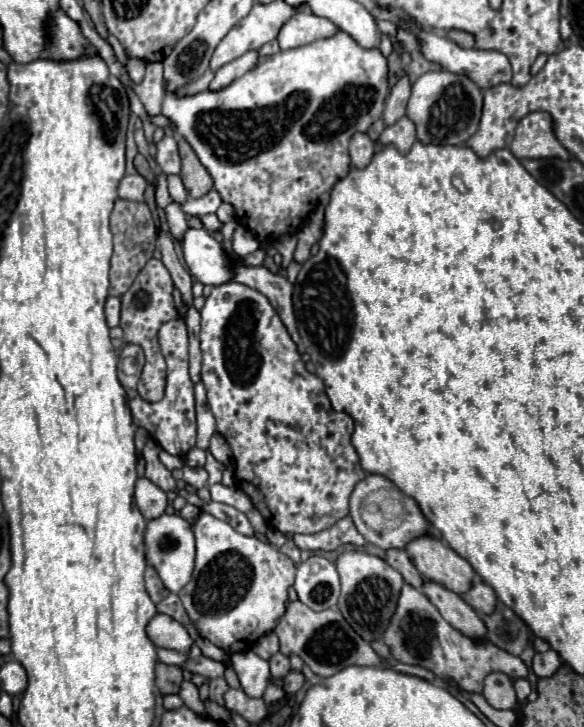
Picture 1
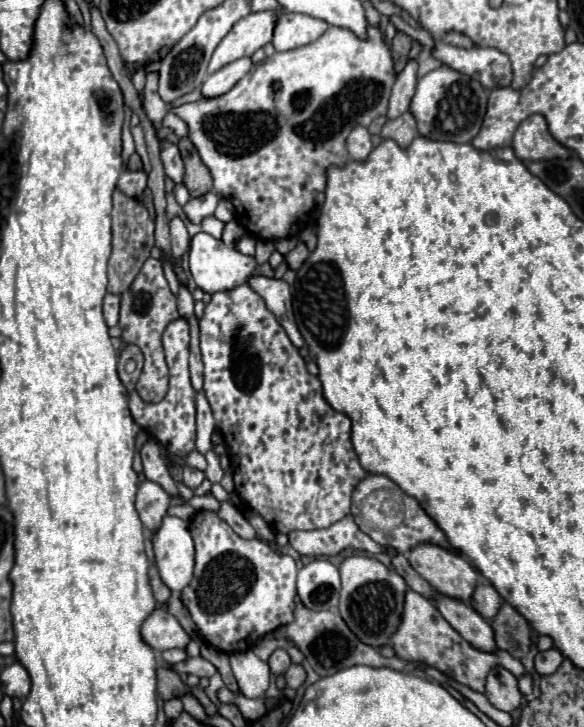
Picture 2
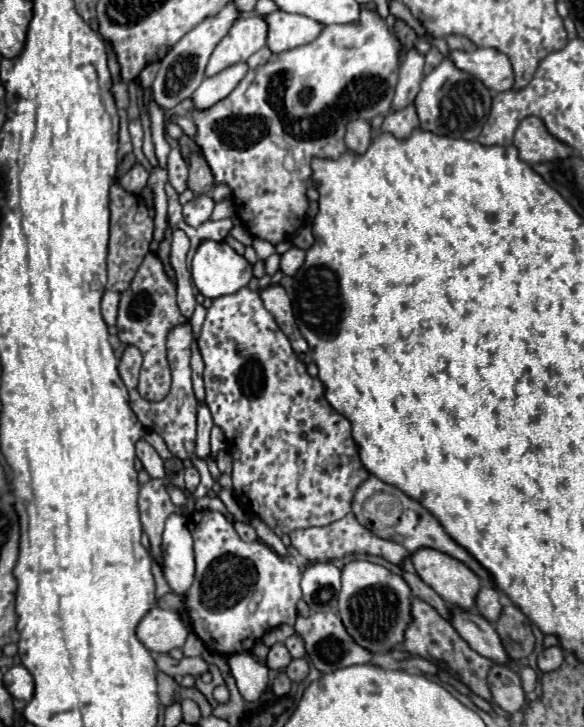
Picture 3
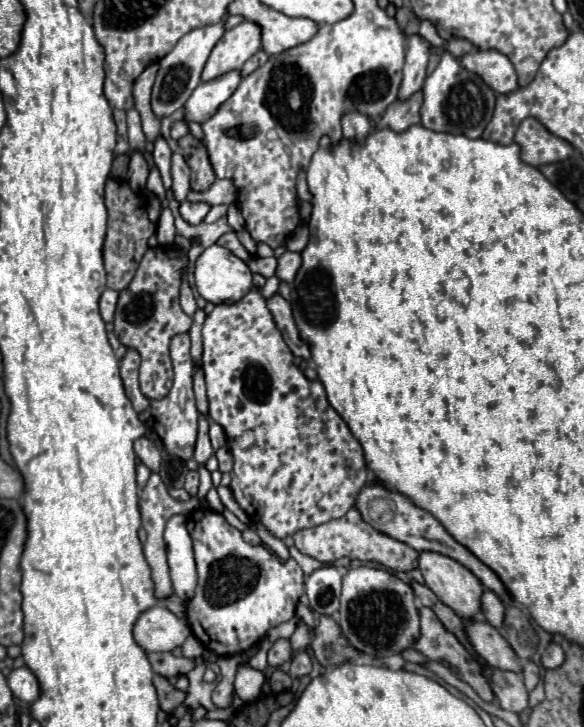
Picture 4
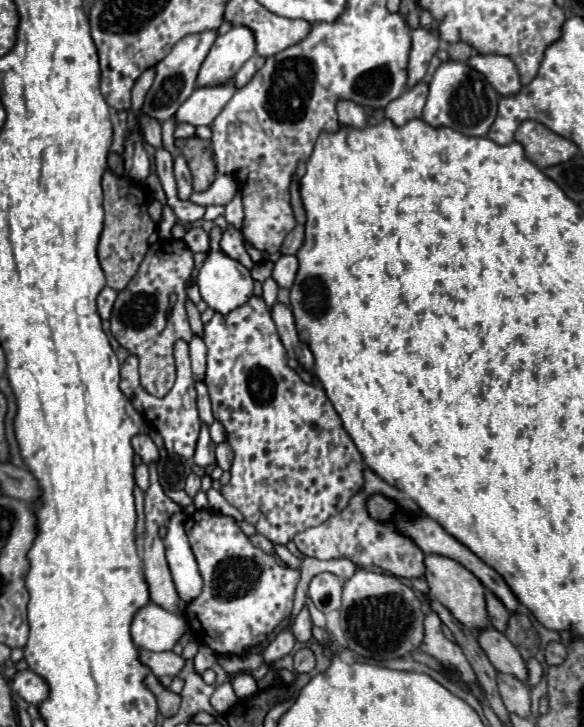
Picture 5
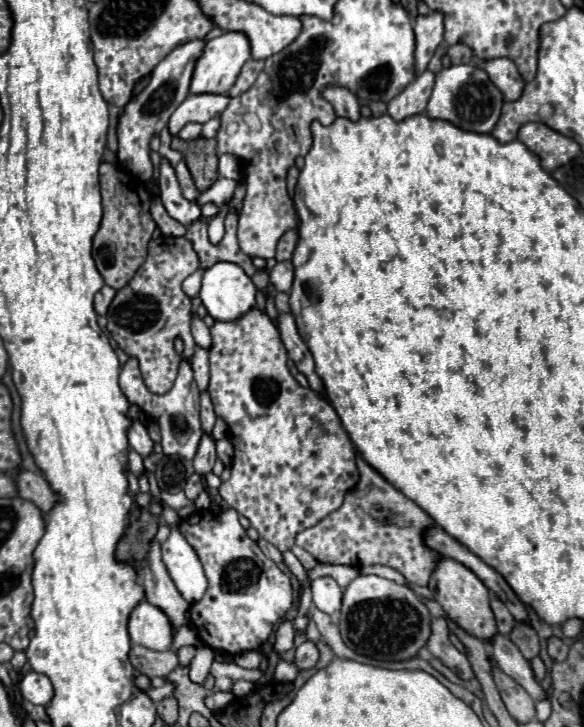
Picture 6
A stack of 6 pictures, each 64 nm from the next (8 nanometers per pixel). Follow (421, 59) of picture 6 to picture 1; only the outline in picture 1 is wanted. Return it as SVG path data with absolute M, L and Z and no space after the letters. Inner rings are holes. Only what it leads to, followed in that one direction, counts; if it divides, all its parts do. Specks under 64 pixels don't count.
M404 74L390 90L390 98L386 102L386 110L384 110L384 122L386 126L388 124L394 124L396 120L400 120L404 114L406 114L406 104L408 104L408 98L410 98L410 90L412 90L412 84L410 84L410 78L408 74Z

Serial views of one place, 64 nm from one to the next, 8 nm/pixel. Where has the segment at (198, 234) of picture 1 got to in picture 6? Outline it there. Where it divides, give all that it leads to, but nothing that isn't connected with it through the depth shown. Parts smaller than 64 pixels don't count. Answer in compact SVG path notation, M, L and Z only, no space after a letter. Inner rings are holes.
M220 262L208 268L202 278L200 300L208 314L218 322L242 318L256 306L256 290L246 272L230 262Z

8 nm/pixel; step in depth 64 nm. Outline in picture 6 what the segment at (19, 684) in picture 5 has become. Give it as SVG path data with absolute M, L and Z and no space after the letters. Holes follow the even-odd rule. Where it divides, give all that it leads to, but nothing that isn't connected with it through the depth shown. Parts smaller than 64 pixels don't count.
M38 672L24 674L24 678L18 684L18 688L20 688L24 700L28 700L32 704L46 706L54 696L54 688L52 688L50 678L44 676L44 674L38 674Z

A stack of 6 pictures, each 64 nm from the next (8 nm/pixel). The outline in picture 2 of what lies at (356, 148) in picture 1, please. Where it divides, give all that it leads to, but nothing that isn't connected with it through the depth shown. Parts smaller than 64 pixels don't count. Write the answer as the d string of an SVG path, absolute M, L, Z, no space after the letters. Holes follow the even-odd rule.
M356 126L350 132L346 146L348 146L348 154L352 160L364 160L368 156L368 152L372 152L372 136L370 136L368 128Z

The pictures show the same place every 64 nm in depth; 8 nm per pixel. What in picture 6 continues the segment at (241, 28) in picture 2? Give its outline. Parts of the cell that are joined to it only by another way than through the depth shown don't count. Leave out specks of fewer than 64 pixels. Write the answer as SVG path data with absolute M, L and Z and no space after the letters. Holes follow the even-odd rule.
M226 32L210 42L204 44L202 56L196 60L192 82L190 82L190 94L226 94L238 74L242 64L250 58L250 48L248 48L248 38L242 32Z

